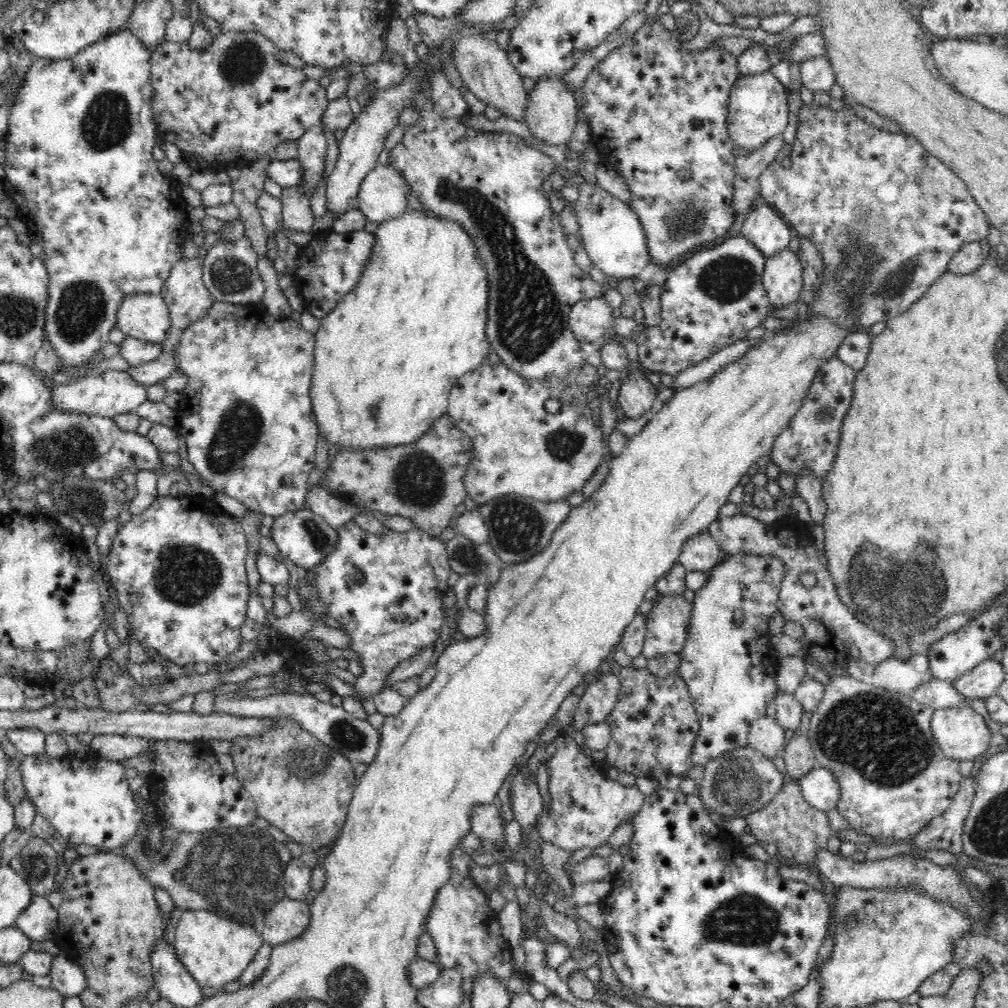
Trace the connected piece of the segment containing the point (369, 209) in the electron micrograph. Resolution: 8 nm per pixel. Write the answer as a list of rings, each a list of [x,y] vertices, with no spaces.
[[[376,164],[362,181],[357,194],[357,208],[368,223],[380,225],[407,212],[410,194],[410,185],[400,171],[390,164]]]

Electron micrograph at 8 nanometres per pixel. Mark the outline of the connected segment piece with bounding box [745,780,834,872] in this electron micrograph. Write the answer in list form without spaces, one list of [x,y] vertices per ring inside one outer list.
[[[786,781],[780,792],[764,808],[752,812],[745,819],[747,829],[760,844],[776,844],[777,857],[788,864],[791,860],[802,868],[818,871],[816,850],[827,848],[826,842],[834,836],[826,811],[814,808],[801,793],[798,782]]]

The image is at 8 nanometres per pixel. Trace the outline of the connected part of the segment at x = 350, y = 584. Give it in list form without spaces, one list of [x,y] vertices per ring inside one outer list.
[[[353,520],[336,529],[336,548],[322,563],[306,569],[304,577],[315,586],[317,598],[327,606],[328,618],[343,624],[340,630],[348,629],[349,649],[354,651],[356,662],[363,668],[363,676],[356,677],[355,689],[360,701],[370,700],[386,688],[384,681],[395,666],[434,644],[442,624],[448,624],[444,594],[449,588],[446,580],[453,569],[442,537],[432,536],[416,526],[408,532],[396,532],[386,527],[380,536],[369,534]]]

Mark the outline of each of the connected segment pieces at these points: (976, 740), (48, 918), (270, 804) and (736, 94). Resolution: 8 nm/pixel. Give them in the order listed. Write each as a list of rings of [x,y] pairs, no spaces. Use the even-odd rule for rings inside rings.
[[[970,705],[936,709],[931,726],[945,757],[954,762],[973,762],[989,749],[992,734]]]
[[[34,895],[15,920],[15,926],[33,941],[44,942],[52,939],[54,930],[58,928],[58,917],[47,896]]]
[[[278,717],[276,719],[276,726],[268,732],[264,732],[262,736],[258,738],[236,738],[232,739],[232,748],[230,748],[230,755],[234,759],[234,769],[236,769],[236,778],[239,783],[250,793],[254,803],[256,803],[256,810],[258,811],[258,816],[264,818],[268,821],[270,825],[278,828],[285,835],[288,835],[294,842],[298,844],[310,844],[313,850],[317,853],[324,853],[327,851],[335,842],[336,839],[340,837],[342,833],[344,824],[347,820],[347,812],[349,809],[349,804],[351,803],[353,792],[355,791],[356,778],[354,777],[354,765],[345,758],[339,751],[329,749],[327,744],[322,743],[318,738],[314,737],[310,732],[307,732],[294,720],[287,720],[286,718]]]
[[[771,71],[742,75],[732,85],[728,99],[727,129],[735,146],[755,151],[786,130],[788,92]]]

